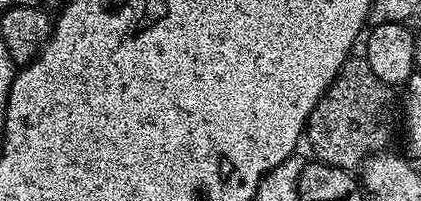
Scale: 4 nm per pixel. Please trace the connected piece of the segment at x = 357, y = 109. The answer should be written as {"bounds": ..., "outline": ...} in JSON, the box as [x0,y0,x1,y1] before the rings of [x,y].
{"bounds":[305,55,397,171],"outline":[[[358,55],[348,57],[307,120],[305,141],[311,144],[310,156],[338,169],[355,171],[372,153],[386,150],[387,140],[397,133],[397,97],[391,93],[392,86],[373,75],[367,60]]]}

